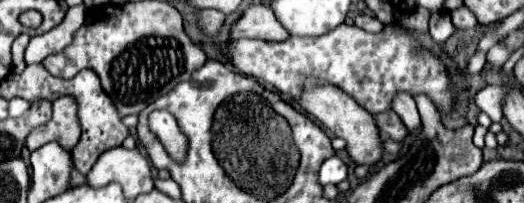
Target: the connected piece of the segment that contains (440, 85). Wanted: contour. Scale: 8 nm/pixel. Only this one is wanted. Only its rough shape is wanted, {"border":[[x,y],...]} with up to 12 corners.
{"border":[[342,23],[280,43],[234,39],[240,73],[298,97],[304,77],[370,113],[396,91],[450,111],[444,65],[412,35]]}

